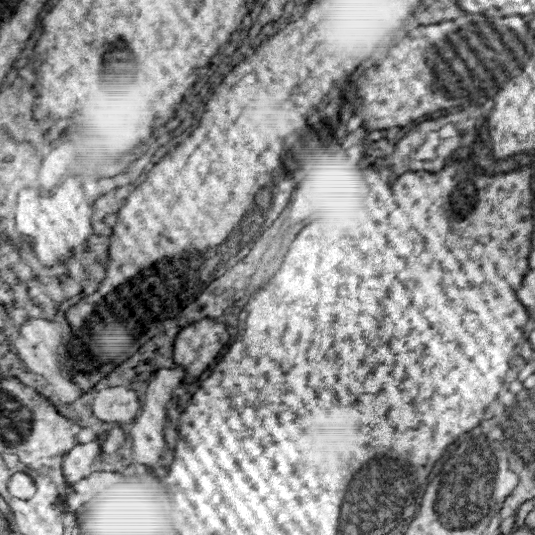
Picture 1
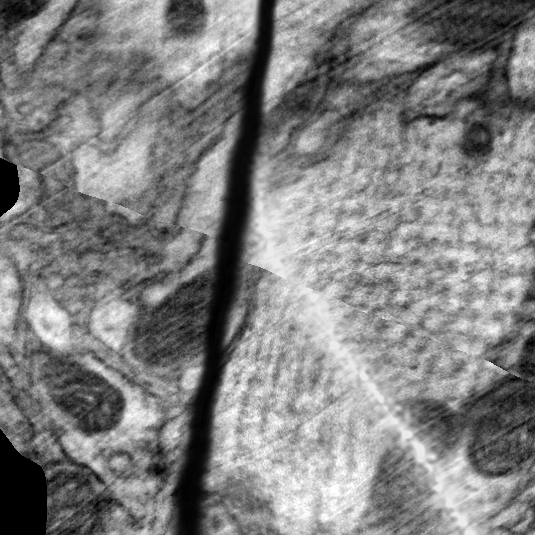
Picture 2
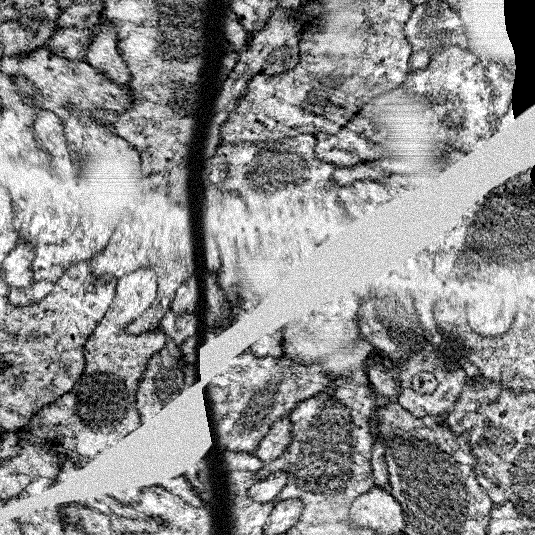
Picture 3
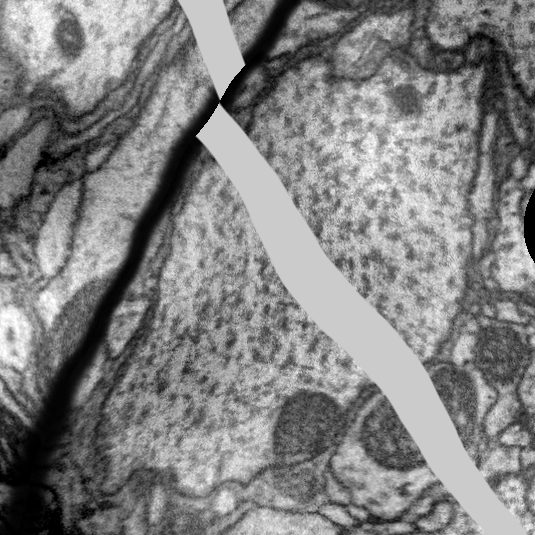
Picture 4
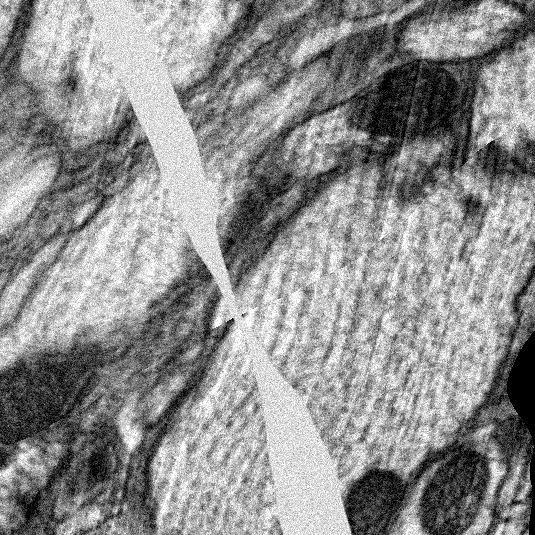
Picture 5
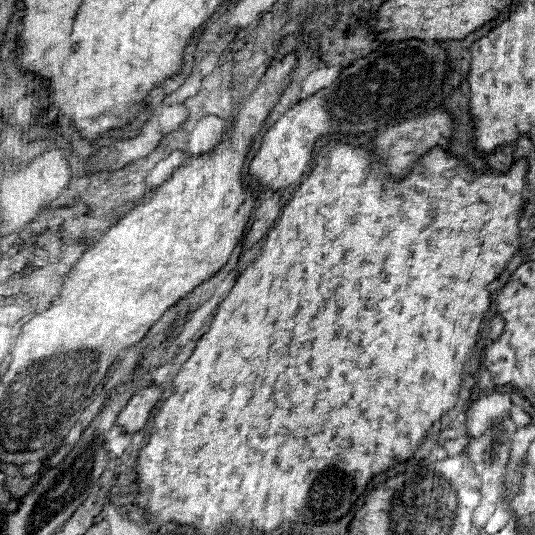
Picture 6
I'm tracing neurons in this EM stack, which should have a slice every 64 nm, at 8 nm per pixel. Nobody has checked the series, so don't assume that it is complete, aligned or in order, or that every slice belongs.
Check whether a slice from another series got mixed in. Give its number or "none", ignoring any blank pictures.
3

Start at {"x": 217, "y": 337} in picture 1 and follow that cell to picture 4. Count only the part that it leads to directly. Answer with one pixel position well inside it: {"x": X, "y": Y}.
{"x": 126, "y": 320}

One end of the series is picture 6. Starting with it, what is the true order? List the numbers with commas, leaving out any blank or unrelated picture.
6, 5, 4, 2, 1

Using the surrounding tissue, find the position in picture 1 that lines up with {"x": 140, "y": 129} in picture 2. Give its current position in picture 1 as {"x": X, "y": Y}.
{"x": 76, "y": 166}

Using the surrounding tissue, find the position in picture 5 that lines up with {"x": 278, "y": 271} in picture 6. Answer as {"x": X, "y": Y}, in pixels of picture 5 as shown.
{"x": 291, "y": 272}

